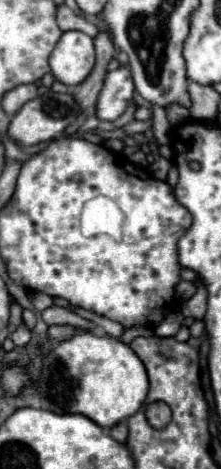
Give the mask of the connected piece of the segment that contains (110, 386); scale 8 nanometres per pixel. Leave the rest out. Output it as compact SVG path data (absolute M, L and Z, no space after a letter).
M78 331L42 359L38 393L48 401L46 407L50 411L80 413L100 427L110 429L140 409L148 393L148 377L138 355L122 341Z

